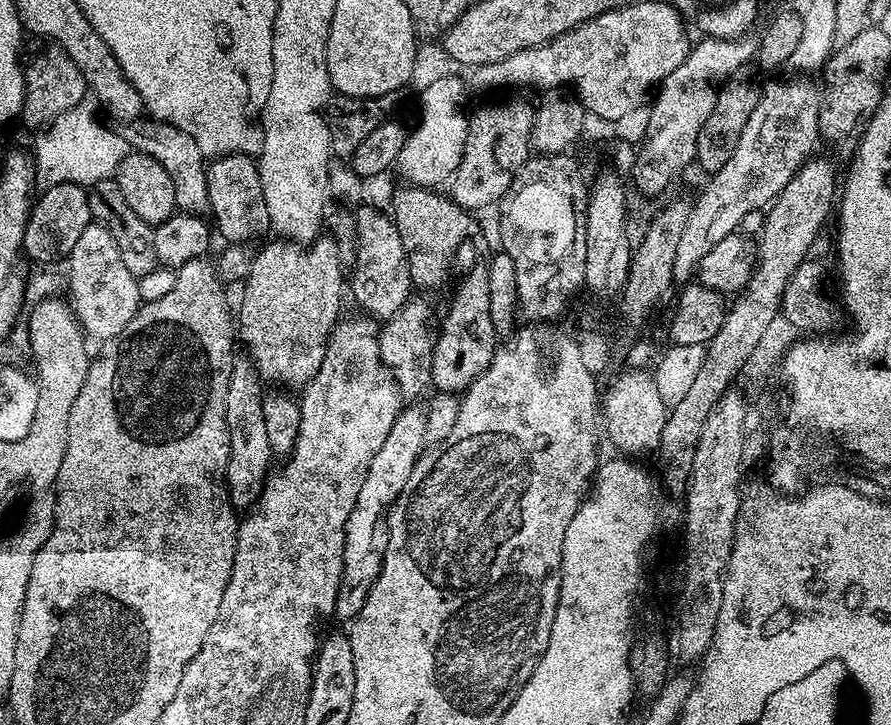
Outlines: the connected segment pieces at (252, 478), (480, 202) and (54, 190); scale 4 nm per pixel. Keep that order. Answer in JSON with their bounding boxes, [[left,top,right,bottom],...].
[[226,359,274,510],[446,100,533,210],[23,182,94,266]]

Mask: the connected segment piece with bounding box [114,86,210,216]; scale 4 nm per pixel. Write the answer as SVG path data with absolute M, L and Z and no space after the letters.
M130 86L122 90L121 96L114 101L116 108L116 124L120 136L129 149L150 154L154 162L162 165L162 170L170 174L170 182L174 182L174 198L179 211L191 212L194 216L204 216L209 211L208 199L208 164L204 152L186 134L186 130L178 130L178 126L158 120L145 108L138 90Z

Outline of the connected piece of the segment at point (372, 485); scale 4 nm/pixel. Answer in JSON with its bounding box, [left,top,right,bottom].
[335,407,428,622]

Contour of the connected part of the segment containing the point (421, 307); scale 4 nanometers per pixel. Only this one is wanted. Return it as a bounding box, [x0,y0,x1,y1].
[379,298,434,397]

